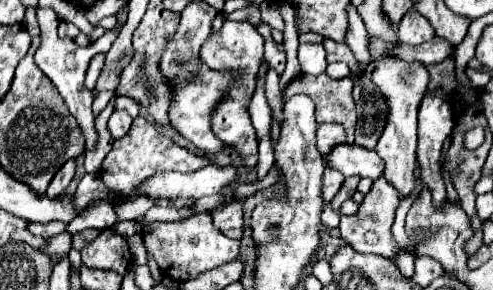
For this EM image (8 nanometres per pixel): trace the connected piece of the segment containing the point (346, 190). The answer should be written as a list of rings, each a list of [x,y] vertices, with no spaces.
[[[350,177],[350,179],[346,179],[346,181],[344,181],[344,185],[342,185],[340,193],[332,199],[332,209],[334,209],[334,211],[340,211],[342,203],[354,195],[354,191],[356,191],[356,187],[358,187],[358,181],[360,181],[358,177]]]

